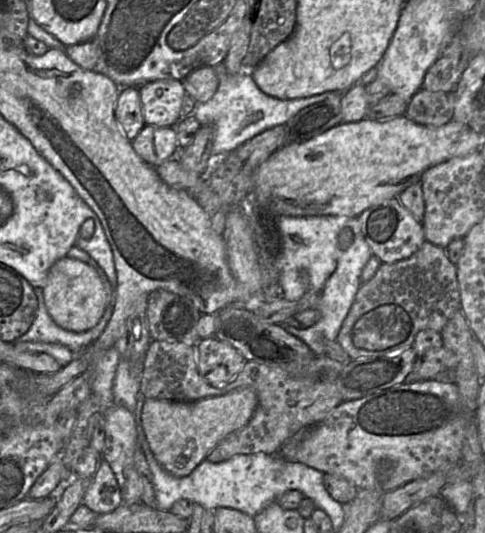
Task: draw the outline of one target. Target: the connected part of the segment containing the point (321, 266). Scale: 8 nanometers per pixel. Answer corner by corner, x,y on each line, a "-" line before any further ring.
329,215
311,217
280,216
279,227
283,238
285,259
285,264
279,276
282,297
289,301
295,301
306,295
318,295
320,300
315,309
318,309
321,313
320,320
309,328
295,328
287,324
281,325
287,333
304,342
315,355
325,354
323,340
336,341
342,324
362,285
362,270
373,256
372,250
365,240
357,217

